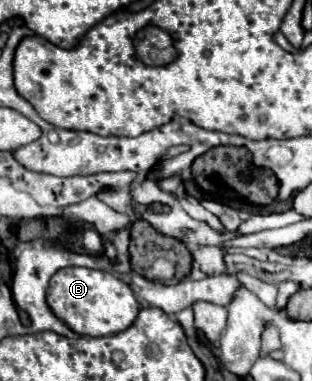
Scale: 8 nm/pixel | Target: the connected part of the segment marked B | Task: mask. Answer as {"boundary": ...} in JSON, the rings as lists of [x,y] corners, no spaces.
{"boundary":[[[61,268],[49,284],[47,304],[51,312],[81,336],[111,336],[127,330],[139,312],[133,290],[109,272],[91,268]]]}

